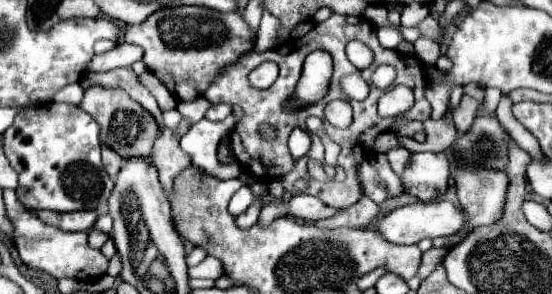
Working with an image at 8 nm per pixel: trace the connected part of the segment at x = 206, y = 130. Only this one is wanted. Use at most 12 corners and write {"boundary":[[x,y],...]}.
{"boundary":[[235,118],[199,120],[181,138],[181,148],[217,178],[237,178],[241,166],[221,166],[217,144]]}

